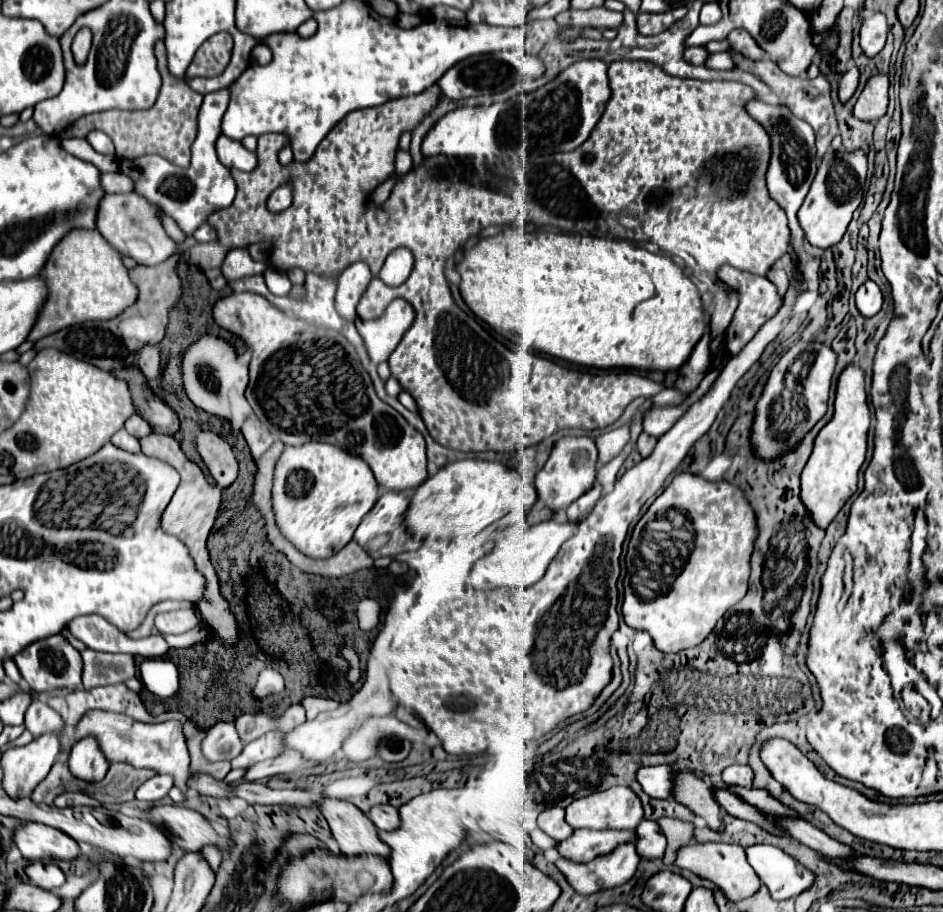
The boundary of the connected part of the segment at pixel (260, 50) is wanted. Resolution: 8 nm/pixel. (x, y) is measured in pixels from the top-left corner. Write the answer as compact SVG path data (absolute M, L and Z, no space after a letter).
M259 43L259 45L255 45L253 51L251 51L251 59L253 59L253 63L257 63L257 65L267 65L267 63L273 59L273 53L271 53L271 49L269 49L265 43Z

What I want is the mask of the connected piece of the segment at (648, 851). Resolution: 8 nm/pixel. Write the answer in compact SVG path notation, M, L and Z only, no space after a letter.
M641 821L641 825L637 827L639 831L639 841L637 845L637 853L641 859L663 859L663 851L665 851L665 837L659 829L659 825L655 821Z

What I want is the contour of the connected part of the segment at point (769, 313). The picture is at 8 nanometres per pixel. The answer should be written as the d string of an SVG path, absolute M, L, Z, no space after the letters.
M721 267L719 273L717 273L717 277L729 289L739 291L739 307L737 307L731 325L729 325L727 333L725 333L725 349L727 349L727 353L735 355L761 329L761 323L765 323L767 319L771 319L777 313L777 309L781 305L781 297L777 295L777 287L767 277L751 275L751 273L733 269L733 267Z

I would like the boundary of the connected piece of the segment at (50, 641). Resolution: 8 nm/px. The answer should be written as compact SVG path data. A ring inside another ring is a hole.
M53 635L53 637L31 643L23 651L19 651L13 657L13 661L17 663L25 683L35 693L49 693L53 689L77 689L77 687L81 687L81 667L83 667L81 655L61 635Z

